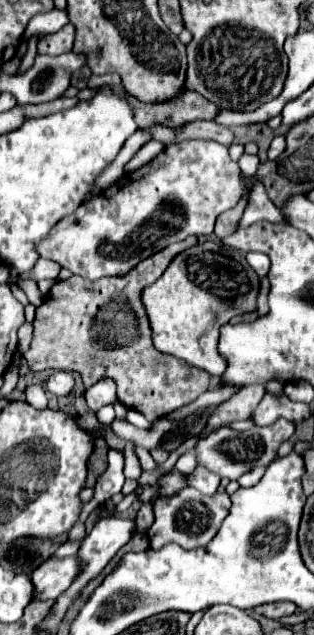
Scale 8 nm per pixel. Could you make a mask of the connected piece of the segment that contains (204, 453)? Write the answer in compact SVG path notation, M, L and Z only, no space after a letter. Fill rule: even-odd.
M277 420L271 426L263 428L251 428L247 432L233 430L229 426L213 430L209 436L201 438L195 452L197 452L197 466L207 468L209 472L217 474L219 478L239 480L245 472L249 472L255 466L269 466L277 458L279 446L289 440L295 432L295 424L289 420Z

